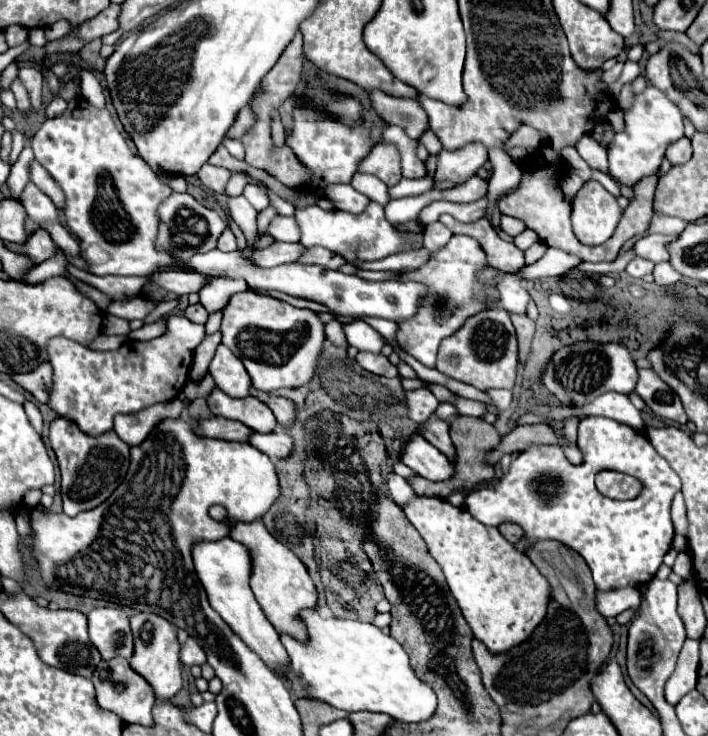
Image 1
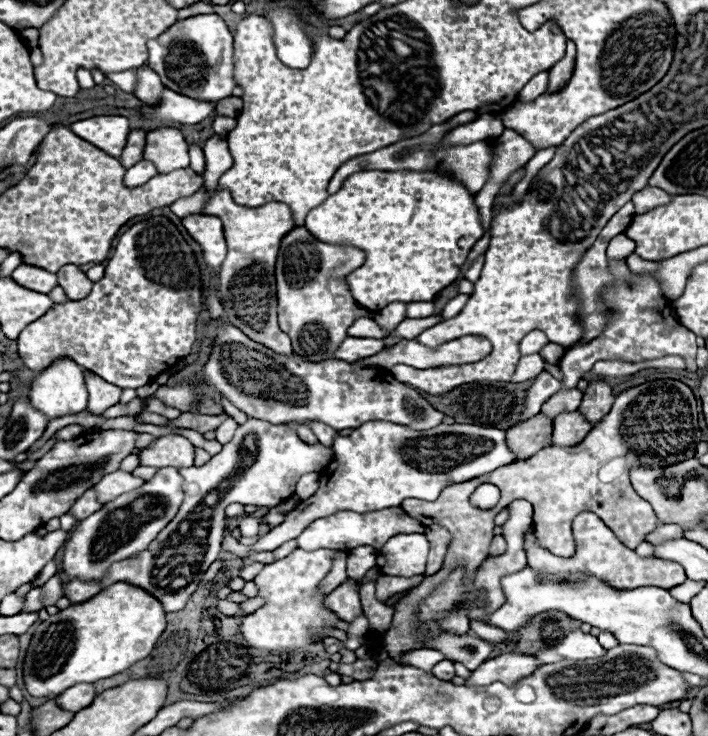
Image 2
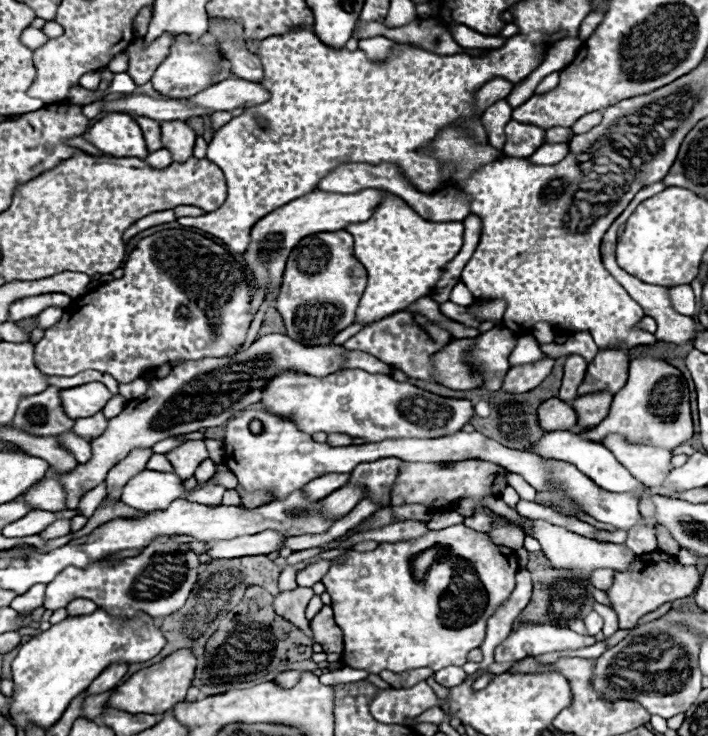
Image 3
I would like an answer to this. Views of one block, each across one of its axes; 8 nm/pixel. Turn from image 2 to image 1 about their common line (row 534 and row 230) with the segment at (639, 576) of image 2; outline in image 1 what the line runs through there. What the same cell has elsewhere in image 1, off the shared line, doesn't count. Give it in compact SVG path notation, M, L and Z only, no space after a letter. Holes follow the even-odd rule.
M596 180L586 182L572 201L571 223L582 244L604 244L616 230L624 210ZM524 230L522 234L518 234L518 236L514 238L514 244L516 244L520 250L526 250L526 248L530 248L536 240L540 240L540 238L538 238L538 234L536 234L534 230Z

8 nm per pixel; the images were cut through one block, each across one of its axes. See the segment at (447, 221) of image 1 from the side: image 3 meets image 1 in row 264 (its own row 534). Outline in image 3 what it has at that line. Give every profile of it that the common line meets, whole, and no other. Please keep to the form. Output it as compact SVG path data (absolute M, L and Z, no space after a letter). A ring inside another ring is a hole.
M500 516L494 519L494 526L492 532L490 532L490 538L496 544L517 550L523 547L525 536L526 534L523 530L508 524L503 524Z

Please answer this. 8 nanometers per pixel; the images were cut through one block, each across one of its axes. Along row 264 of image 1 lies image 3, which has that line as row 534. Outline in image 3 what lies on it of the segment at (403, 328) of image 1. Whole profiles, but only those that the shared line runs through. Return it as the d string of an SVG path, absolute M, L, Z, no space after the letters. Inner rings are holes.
M456 524L444 530L430 530L412 540L382 542L372 552L346 552L342 560L334 562L330 572L322 578L326 592L332 596L334 618L344 630L346 648L342 656L346 666L362 668L370 674L380 674L382 670L406 672L424 666L436 672L446 666L466 664L468 652L480 648L486 636L488 618L514 590L514 576L518 568L520 566L512 548L498 546L490 540L488 534L470 530L464 524ZM460 540L476 540L476 544L460 544ZM430 548L436 548L436 560L428 568L424 582L418 582L412 574L412 564L420 552Z

